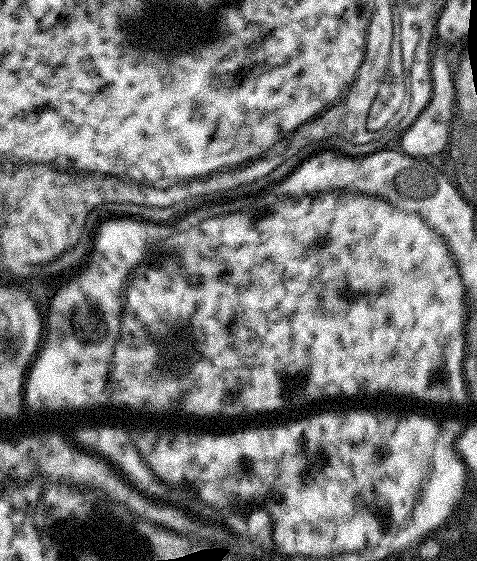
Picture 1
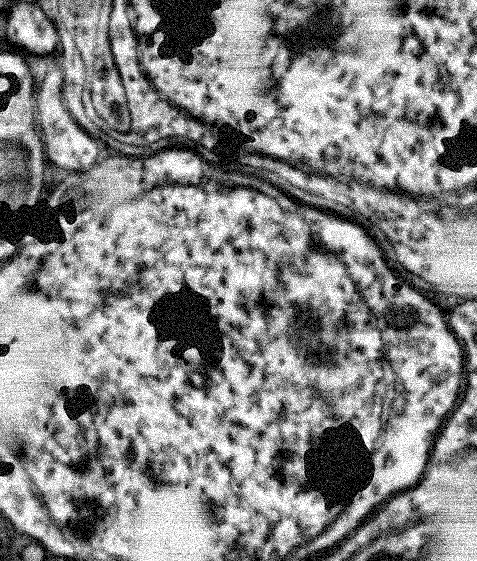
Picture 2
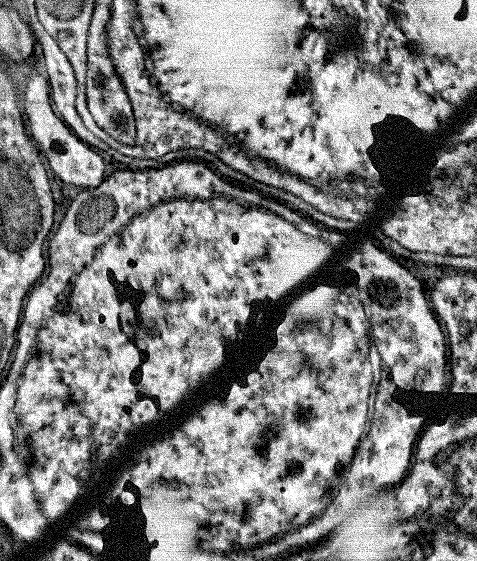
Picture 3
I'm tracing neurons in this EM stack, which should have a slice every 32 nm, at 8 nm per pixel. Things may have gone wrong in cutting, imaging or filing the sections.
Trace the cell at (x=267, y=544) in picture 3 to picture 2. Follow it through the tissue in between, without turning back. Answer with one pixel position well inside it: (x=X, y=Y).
(x=120, y=408)

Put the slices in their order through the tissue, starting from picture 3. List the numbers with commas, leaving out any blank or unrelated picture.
3, 2, 1

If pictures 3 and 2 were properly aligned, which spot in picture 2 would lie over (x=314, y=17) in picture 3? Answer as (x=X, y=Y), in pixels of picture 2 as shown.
(x=278, y=23)

